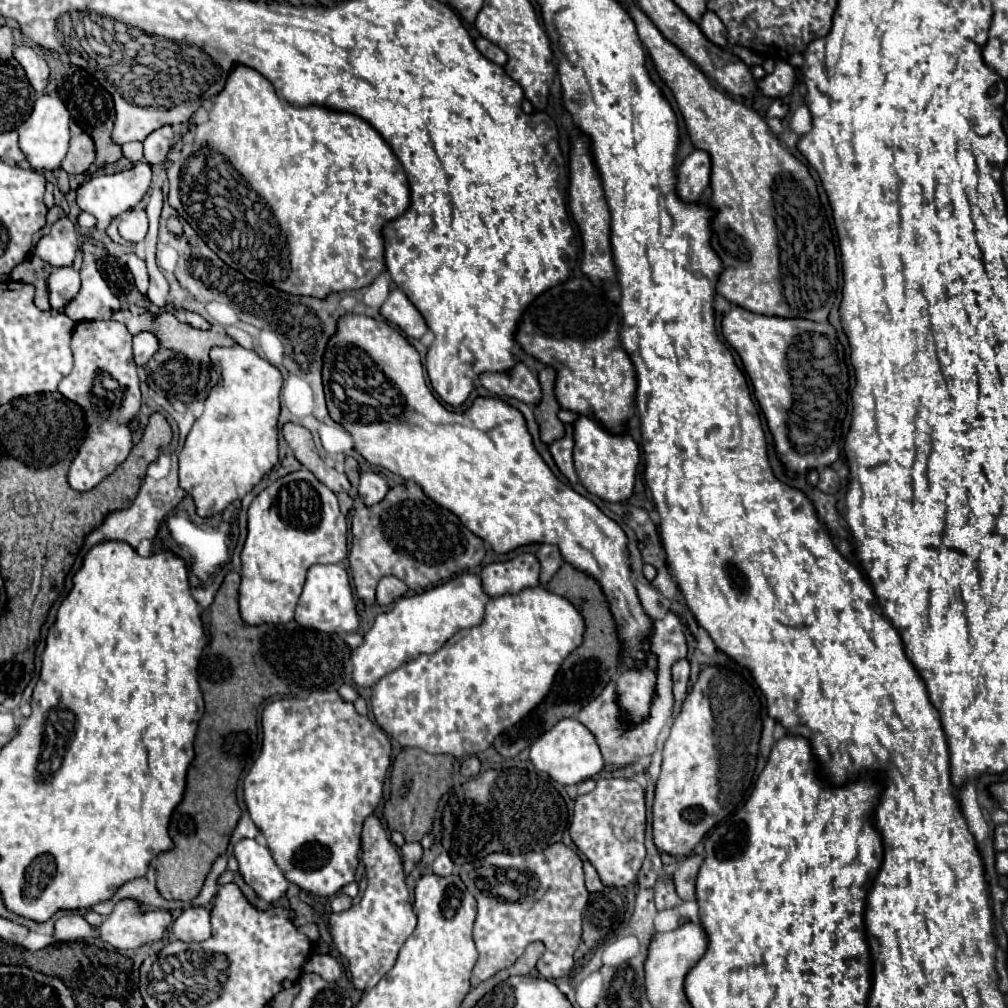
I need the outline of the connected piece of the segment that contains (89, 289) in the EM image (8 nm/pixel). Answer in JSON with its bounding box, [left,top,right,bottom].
[63,242,133,320]

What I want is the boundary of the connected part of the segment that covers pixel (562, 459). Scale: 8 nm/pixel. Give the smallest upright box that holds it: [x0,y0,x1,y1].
[549,434,579,484]

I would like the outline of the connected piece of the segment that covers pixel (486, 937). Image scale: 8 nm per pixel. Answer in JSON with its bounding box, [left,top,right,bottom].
[459,844,589,986]

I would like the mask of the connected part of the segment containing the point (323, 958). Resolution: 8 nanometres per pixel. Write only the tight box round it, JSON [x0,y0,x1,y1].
[303,954,343,980]

